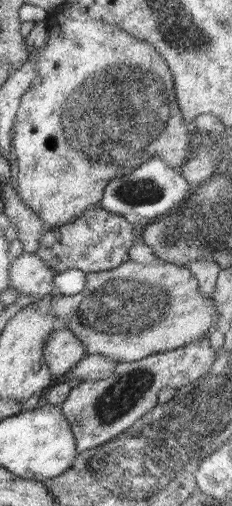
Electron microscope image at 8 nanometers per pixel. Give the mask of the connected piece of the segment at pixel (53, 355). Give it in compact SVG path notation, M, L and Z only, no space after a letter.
M58 328L50 331L50 337L44 345L44 361L54 378L68 373L86 356L86 346L72 331Z

